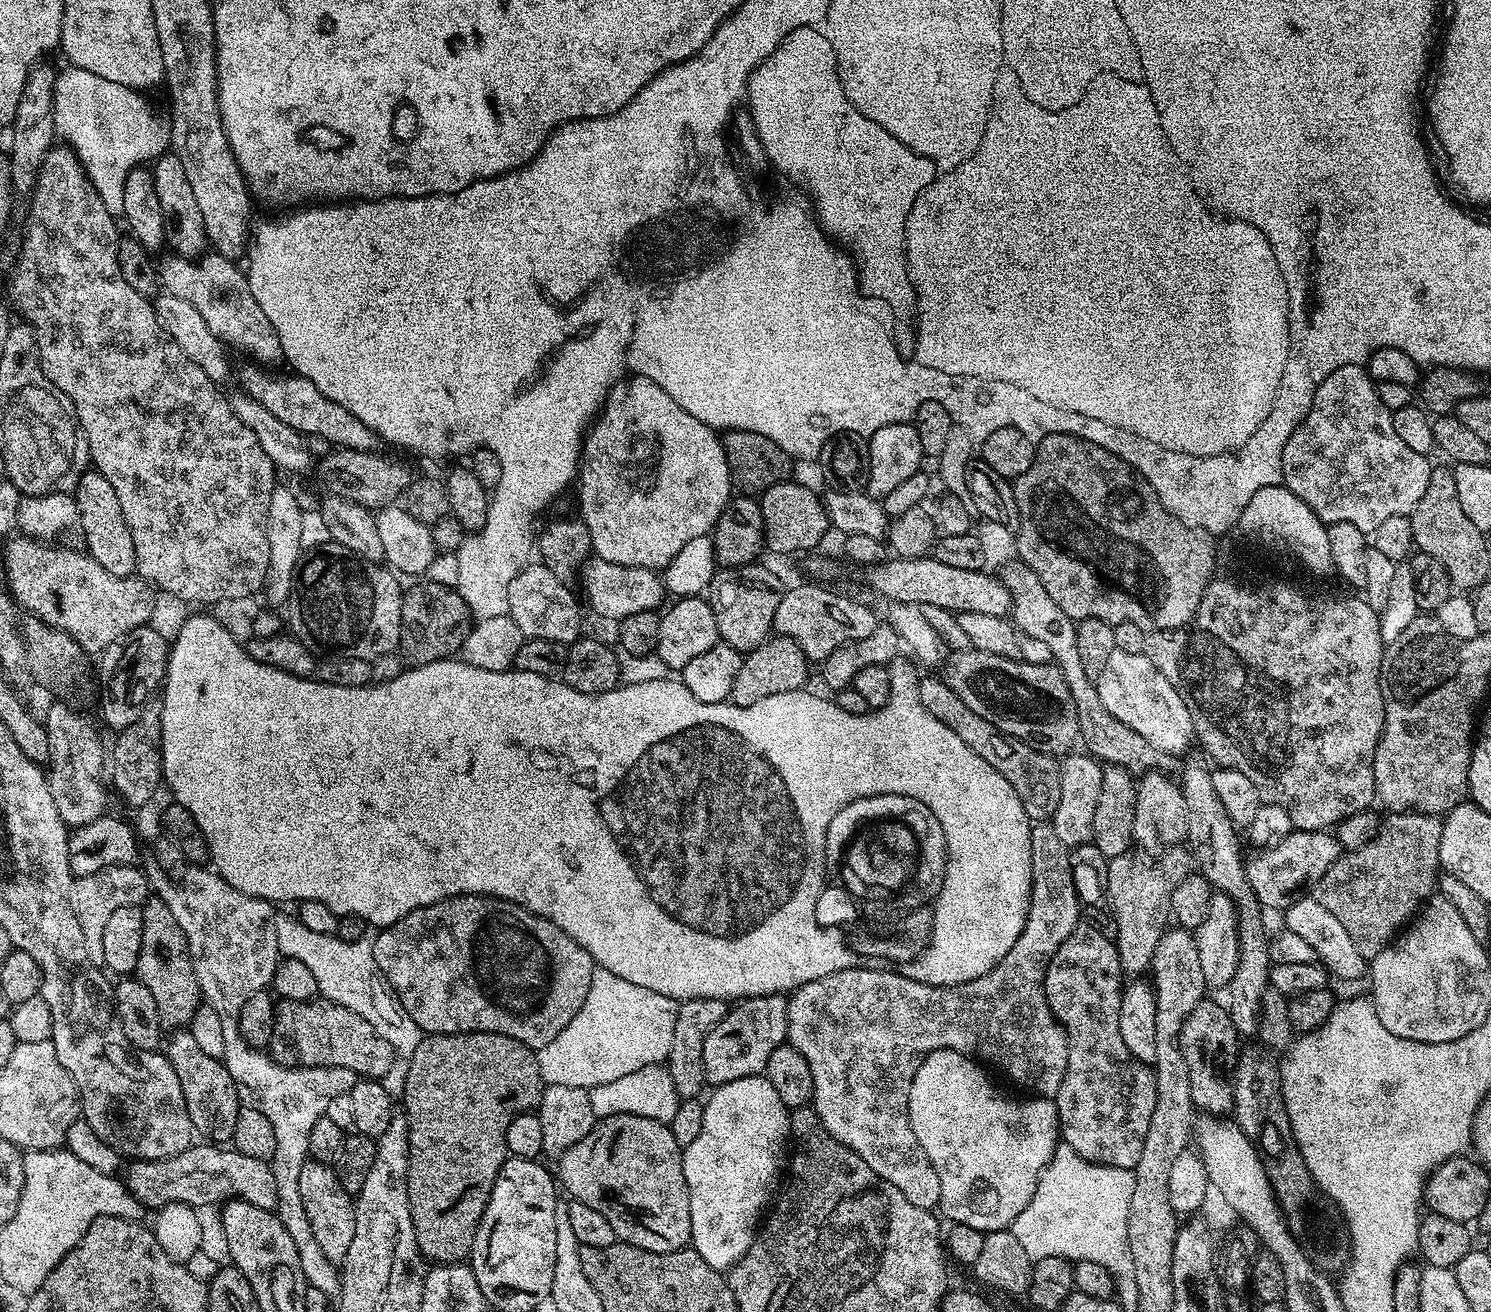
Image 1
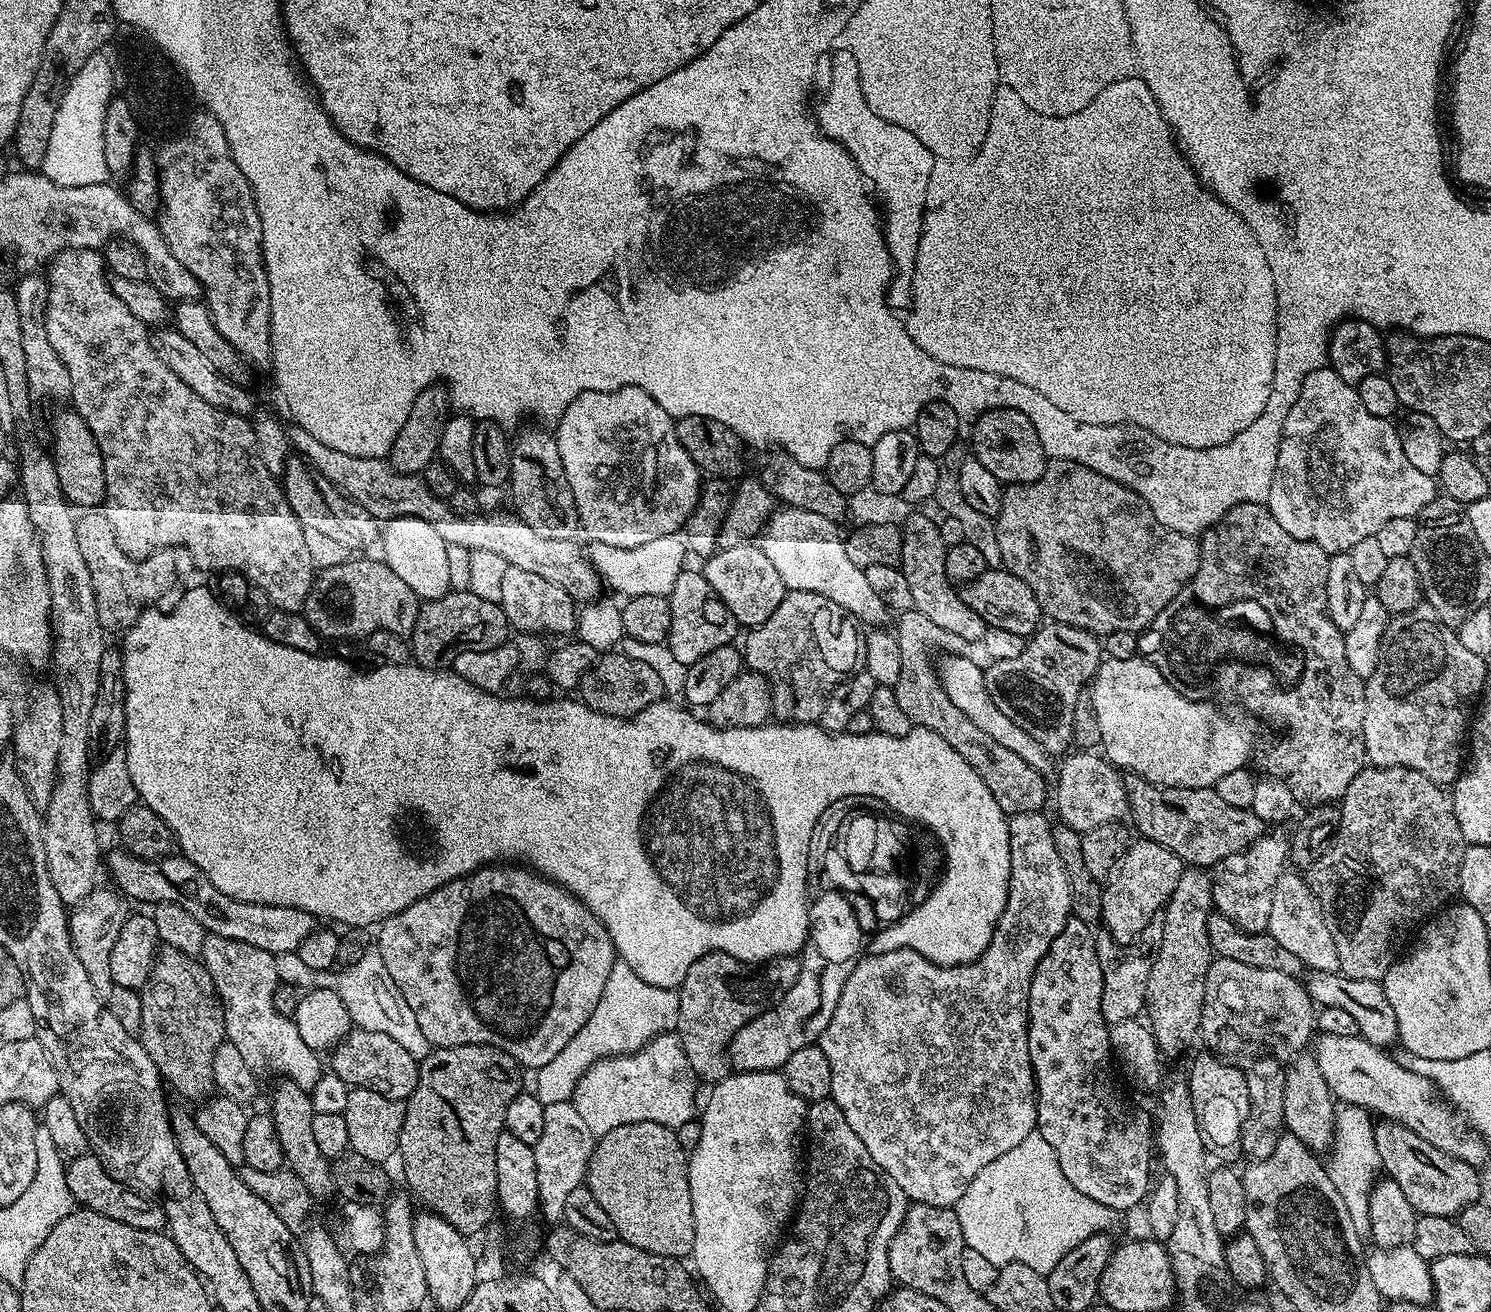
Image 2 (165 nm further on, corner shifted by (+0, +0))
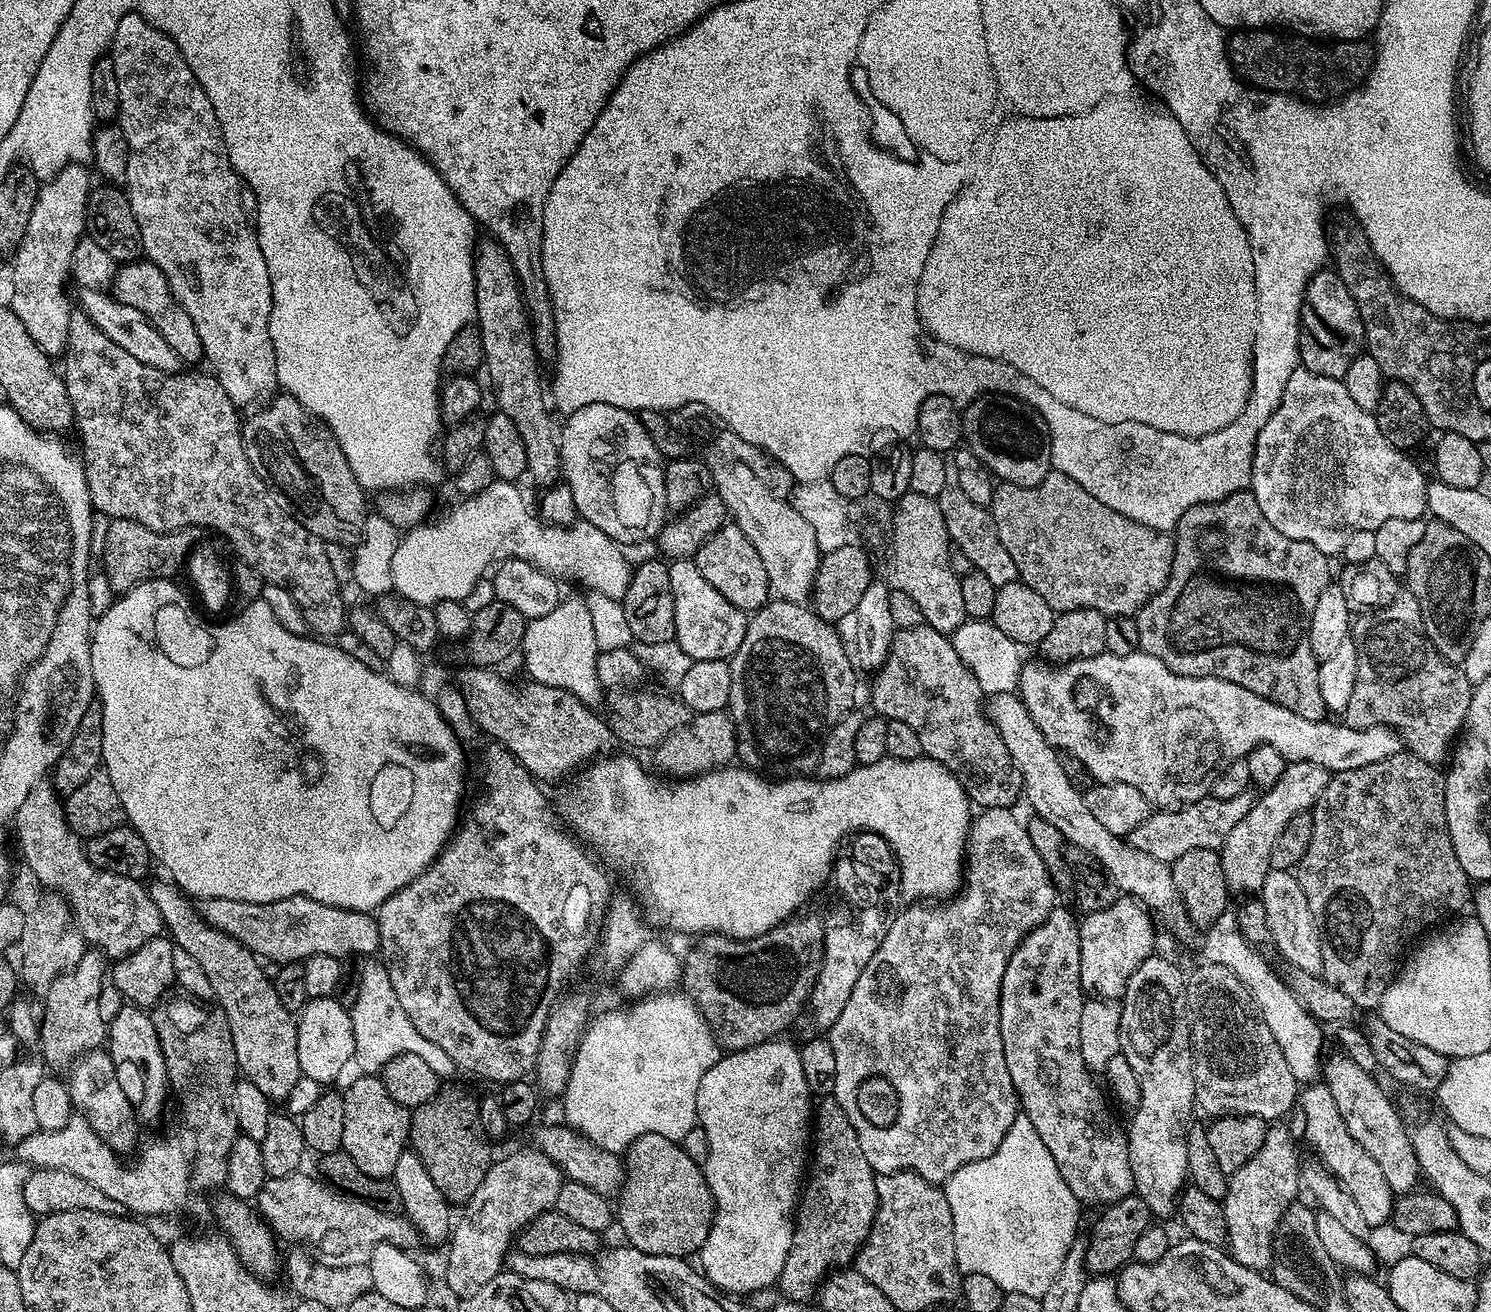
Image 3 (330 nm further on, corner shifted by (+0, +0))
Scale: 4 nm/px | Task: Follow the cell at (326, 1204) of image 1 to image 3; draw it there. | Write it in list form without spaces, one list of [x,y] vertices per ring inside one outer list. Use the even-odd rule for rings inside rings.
[[[163,879],[156,880],[153,884],[149,883],[148,894],[154,906],[158,906],[158,914],[173,945],[186,950],[187,954],[196,958],[201,963],[203,973],[210,978],[214,1000],[220,1003],[219,1011],[228,1020],[230,1026],[237,1069],[242,1073],[243,1079],[254,1082],[254,1086],[258,1086],[258,1090],[262,1090],[262,1094],[266,1094],[269,1101],[287,1101],[301,1077],[298,1064],[297,1017],[288,1012],[286,1006],[282,1006],[271,979],[264,973],[264,964],[258,957],[250,950],[246,950],[246,946],[230,938],[230,934],[222,934],[220,930],[214,930],[214,926],[210,926],[200,917],[199,907],[180,891],[178,885],[173,884],[171,879]]]

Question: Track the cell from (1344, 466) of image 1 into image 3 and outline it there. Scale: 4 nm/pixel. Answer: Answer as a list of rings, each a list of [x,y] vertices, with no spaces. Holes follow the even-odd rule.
[[[1301,366],[1294,370],[1294,374],[1290,374],[1290,382],[1286,382],[1286,390],[1282,390],[1282,402],[1278,402],[1274,414],[1270,414],[1266,426],[1262,426],[1262,430],[1258,434],[1252,463],[1250,491],[1254,494],[1254,498],[1258,498],[1258,506],[1266,518],[1266,522],[1270,522],[1270,526],[1274,526],[1274,530],[1282,530],[1282,534],[1286,534],[1286,538],[1310,542],[1310,546],[1318,546],[1318,550],[1322,550],[1326,554],[1333,554],[1332,552],[1340,554],[1343,553],[1347,539],[1355,531],[1375,532],[1378,526],[1382,526],[1382,522],[1390,522],[1390,518],[1421,518],[1425,515],[1428,507],[1429,481],[1424,480],[1419,466],[1410,457],[1412,456],[1407,451],[1400,451],[1387,441],[1382,430],[1379,429],[1373,413],[1362,410],[1351,400],[1343,380],[1326,378],[1322,374],[1314,374]]]

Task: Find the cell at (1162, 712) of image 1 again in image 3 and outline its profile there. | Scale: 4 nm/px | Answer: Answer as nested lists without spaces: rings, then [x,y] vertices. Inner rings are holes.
[[[1142,651],[1126,654],[1125,656],[1101,654],[1090,658],[1082,658],[1081,660],[1070,660],[1061,663],[1059,666],[1052,662],[1043,663],[1025,663],[1021,667],[1018,695],[1021,702],[1026,706],[1026,710],[1030,710],[1030,718],[1034,718],[1034,726],[1038,726],[1038,730],[1042,730],[1046,742],[1050,742],[1053,748],[1061,753],[1078,758],[1078,762],[1082,762],[1082,766],[1086,766],[1086,770],[1096,782],[1134,786],[1148,799],[1149,805],[1160,810],[1183,808],[1184,805],[1193,804],[1203,796],[1209,795],[1214,786],[1214,778],[1218,778],[1218,774],[1222,774],[1222,770],[1226,770],[1226,766],[1230,766],[1235,760],[1247,758],[1259,744],[1274,746],[1278,750],[1278,754],[1284,756],[1285,761],[1318,762],[1332,774],[1345,772],[1346,770],[1358,770],[1362,766],[1382,762],[1382,758],[1390,758],[1402,750],[1402,736],[1395,728],[1385,728],[1383,726],[1352,728],[1349,724],[1343,722],[1331,724],[1331,719],[1328,718],[1323,720],[1302,718],[1302,714],[1294,714],[1294,710],[1290,710],[1286,705],[1270,702],[1266,698],[1262,698],[1262,694],[1254,694],[1254,690],[1250,690],[1246,686],[1238,686],[1234,682],[1226,682],[1222,678],[1214,678],[1213,676],[1183,676],[1174,670],[1170,670],[1162,662],[1158,662],[1158,658],[1147,656]]]

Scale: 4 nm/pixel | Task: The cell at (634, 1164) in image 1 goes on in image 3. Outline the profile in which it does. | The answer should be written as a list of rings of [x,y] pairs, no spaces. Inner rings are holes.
[[[646,1134],[642,1138],[638,1138],[632,1145],[628,1147],[626,1153],[626,1175],[624,1184],[621,1186],[618,1193],[618,1228],[624,1231],[624,1236],[631,1247],[642,1250],[646,1254],[658,1254],[659,1256],[683,1256],[685,1258],[699,1253],[700,1248],[706,1242],[706,1238],[712,1229],[712,1221],[716,1215],[716,1203],[712,1200],[710,1194],[710,1186],[704,1177],[704,1170],[701,1165],[694,1162],[694,1158],[690,1158],[690,1154],[686,1154],[683,1143],[671,1140],[670,1138],[662,1138],[660,1134]]]

